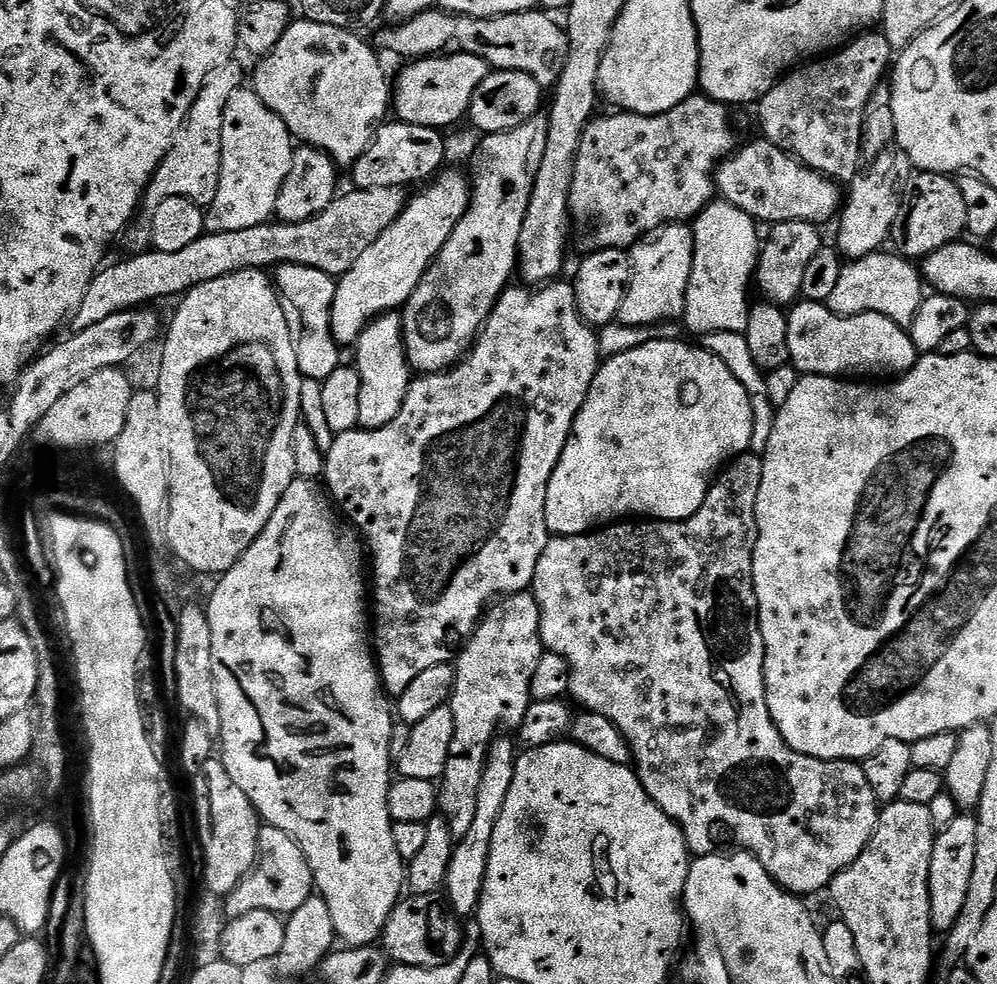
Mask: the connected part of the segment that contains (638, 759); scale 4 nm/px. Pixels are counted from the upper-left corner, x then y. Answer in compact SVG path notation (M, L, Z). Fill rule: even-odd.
M745 454L735 457L717 475L712 489L706 494L706 502L702 502L702 506L690 518L685 520L649 520L641 519L639 522L617 522L609 524L599 530L593 530L583 536L552 536L548 541L546 550L542 550L542 558L538 558L538 570L534 570L534 578L532 579L532 587L530 589L533 596L538 602L538 610L540 611L540 641L543 642L545 649L554 655L560 655L566 661L569 668L569 684L568 692L581 705L581 709L597 712L602 714L602 718L610 718L610 722L614 722L614 726L618 726L618 730L622 730L622 734L626 738L626 742L632 751L632 764L634 771L639 776L642 786L646 790L646 794L658 805L665 814L676 823L682 830L684 840L688 843L689 853L693 857L710 856L713 852L723 849L724 843L727 842L728 836L733 840L733 845L739 846L754 858L758 858L758 862L762 862L764 869L772 875L772 879L784 889L785 892L791 892L801 898L808 898L811 892L820 892L829 887L832 879L842 870L850 867L858 858L858 854L862 854L862 850L866 850L866 846L870 842L870 838L876 829L876 823L880 817L881 805L878 803L874 790L870 790L870 782L866 782L866 774L863 767L859 763L850 760L823 760L822 758L810 758L806 754L798 754L798 750L791 748L782 738L782 734L778 730L778 726L774 726L774 722L770 718L770 710L766 706L766 686L764 685L764 643L762 642L762 630L760 629L760 611L758 610L758 598L754 594L754 550L756 549L756 507L758 506L758 486L762 486L762 466L763 459L756 454Z

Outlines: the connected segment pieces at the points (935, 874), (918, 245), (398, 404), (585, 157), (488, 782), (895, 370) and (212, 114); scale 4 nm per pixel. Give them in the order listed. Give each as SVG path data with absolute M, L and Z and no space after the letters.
M961 814L950 822L950 826L939 829L934 842L934 850L928 854L930 870L928 871L928 889L930 890L930 918L937 933L947 934L958 922L962 906L966 902L966 893L970 887L970 877L974 870L974 853L976 853L976 831L978 822L975 815Z
M916 172L906 189L906 215L902 228L903 224L902 252L913 262L923 261L924 257L942 250L942 246L957 243L966 232L966 201L962 198L959 183L941 172Z
M396 314L377 316L356 341L354 351L354 366L362 378L359 427L364 430L381 428L398 418L398 410L402 410L402 402L410 383L410 365L408 353L404 351L404 325L401 317Z
M694 94L686 102L678 102L674 110L666 110L666 114L643 116L616 110L611 113L613 116L597 115L582 134L568 199L571 219L588 227L587 247L631 250L665 224L694 221L717 195L714 177L720 163L738 148L728 112L729 105Z
M508 734L497 735L488 747L488 757L482 770L482 786L478 786L478 810L474 814L474 823L465 836L455 841L450 858L450 870L444 879L443 891L448 892L447 905L456 916L471 917L480 906L480 895L484 889L486 866L490 858L490 842L494 838L494 826L498 822L498 814L502 814L502 806L506 806L506 793L510 791L510 782L514 782L518 744Z
M801 299L788 312L788 345L790 363L806 376L839 376L841 378L899 378L916 365L918 353L912 333L907 327L882 314L867 312L857 316L839 316L828 309L827 303Z
M232 62L215 73L205 84L190 110L186 127L181 131L174 150L168 153L168 159L163 160L160 169L152 175L152 183L149 184L146 193L149 205L157 198L161 202L166 202L166 198L186 198L201 206L212 205L218 192L222 166L223 111L226 110L226 102L230 94L241 88L244 83L243 70L236 65L236 62Z

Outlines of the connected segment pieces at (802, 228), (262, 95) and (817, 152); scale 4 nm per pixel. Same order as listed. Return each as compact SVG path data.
M782 222L771 225L770 231L763 241L756 266L754 284L760 287L765 301L770 304L792 306L801 299L802 274L806 274L806 266L810 266L814 254L822 247L821 229L810 222Z
M305 18L293 19L292 25L286 30L286 34L282 34L282 39L278 42L276 49L268 53L267 56L263 57L263 59L257 63L260 65L256 68L256 82L254 82L254 89L258 98L260 98L274 114L281 116L282 122L286 124L293 137L295 137L301 145L322 150L337 166L344 170L351 169L352 165L358 162L358 158L362 158L362 154L366 154L366 150L371 146L372 140L376 137L377 128L385 123L387 116L384 115L390 112L390 76L388 80L387 74L384 73L383 66L380 65L379 58L376 57L377 49L375 47L372 49L360 36L363 35L357 34L355 31L347 28L319 24L318 22Z
M868 30L863 34L857 35L855 39L844 45L843 48L825 55L823 58L817 58L811 62L805 63L803 66L797 67L795 70L787 73L780 81L773 86L773 88L760 99L758 111L760 111L760 128L762 131L763 139L768 140L774 146L778 146L790 156L796 157L801 160L808 168L814 169L815 172L822 173L827 176L829 180L837 182L850 182L856 177L857 172L862 167L862 156L860 160L860 148L862 152L862 145L864 144L864 118L868 111L868 103L874 94L874 90L878 85L885 83L886 77L890 72L890 65L894 60L894 50L890 46L890 42L886 42L883 31Z

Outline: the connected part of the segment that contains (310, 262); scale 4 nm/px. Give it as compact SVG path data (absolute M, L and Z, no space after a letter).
M356 188L351 191L345 196L344 193L337 195L320 216L306 222L269 222L254 226L253 229L205 233L185 249L172 254L146 250L110 268L105 267L88 284L86 296L71 317L71 329L86 329L112 314L153 303L152 300L181 297L202 282L213 281L214 278L247 268L272 270L281 264L297 264L322 270L334 278L345 276L354 262L362 258L362 253L369 246L374 246L380 235L396 221L398 214L402 214L406 203L404 188Z

